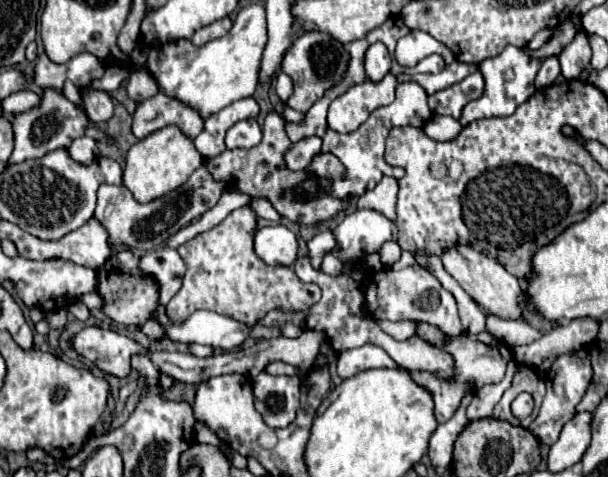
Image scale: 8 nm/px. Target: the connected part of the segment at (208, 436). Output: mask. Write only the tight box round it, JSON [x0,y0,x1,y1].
[194,423,220,445]

